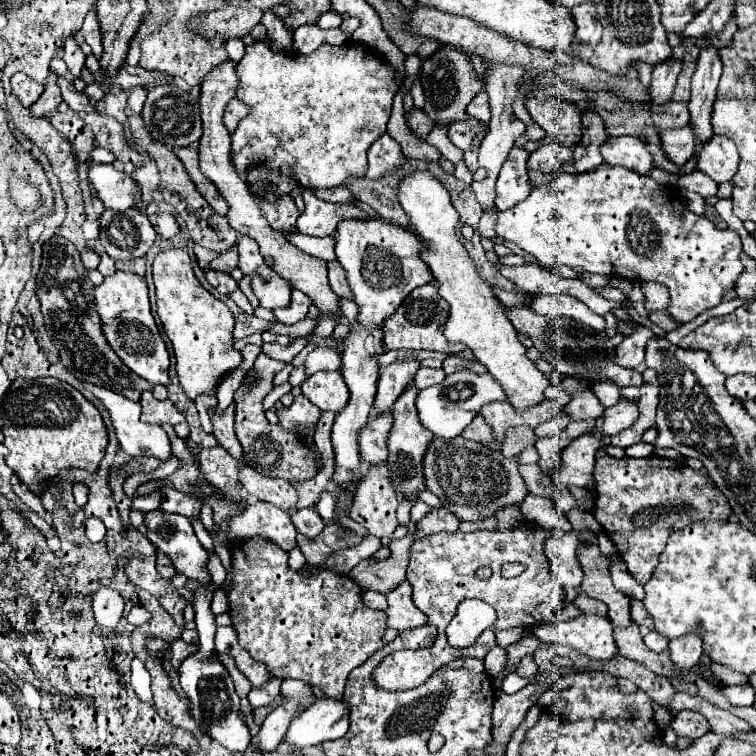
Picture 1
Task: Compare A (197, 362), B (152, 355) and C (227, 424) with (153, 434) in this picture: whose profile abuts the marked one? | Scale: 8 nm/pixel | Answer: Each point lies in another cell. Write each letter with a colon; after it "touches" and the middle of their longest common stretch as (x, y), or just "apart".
A: apart
B: apart
C: apart

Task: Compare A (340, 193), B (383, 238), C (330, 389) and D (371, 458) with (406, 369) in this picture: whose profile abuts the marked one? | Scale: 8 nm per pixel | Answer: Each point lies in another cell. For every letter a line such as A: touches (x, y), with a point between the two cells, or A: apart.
A: apart
B: touches (376, 390)
C: apart
D: touches (380, 413)

